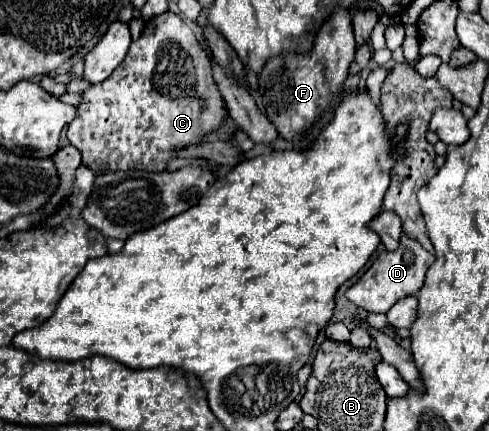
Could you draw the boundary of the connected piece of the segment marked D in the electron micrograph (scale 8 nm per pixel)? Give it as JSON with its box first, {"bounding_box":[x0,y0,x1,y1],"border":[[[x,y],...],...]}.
{"bounding_box":[344,234,434,312],"border":[[[402,234],[398,248],[394,252],[384,250],[382,254],[378,254],[374,264],[366,270],[366,274],[344,294],[348,300],[352,300],[358,308],[366,312],[388,312],[392,304],[396,304],[396,300],[416,294],[420,290],[426,270],[432,266],[432,262],[434,262],[434,256],[428,250],[424,250],[418,240],[412,240],[410,236]]]}

